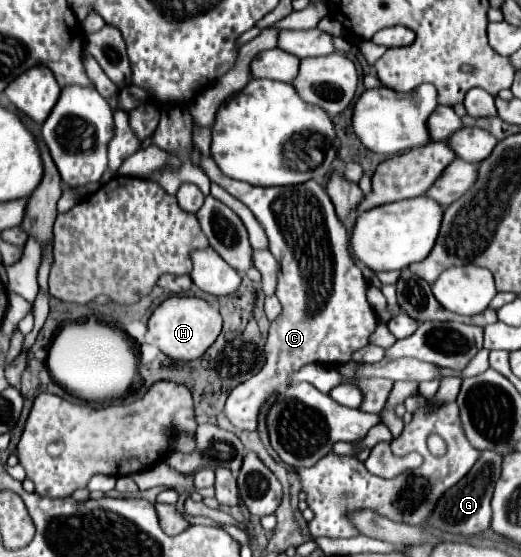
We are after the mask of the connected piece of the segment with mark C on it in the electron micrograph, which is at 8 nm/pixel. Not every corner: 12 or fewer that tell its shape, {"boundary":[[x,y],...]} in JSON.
{"boundary":[[199,166],[255,214],[279,262],[259,374],[225,414],[261,406],[311,362],[349,362],[377,314],[347,230],[315,180],[257,188]]}

